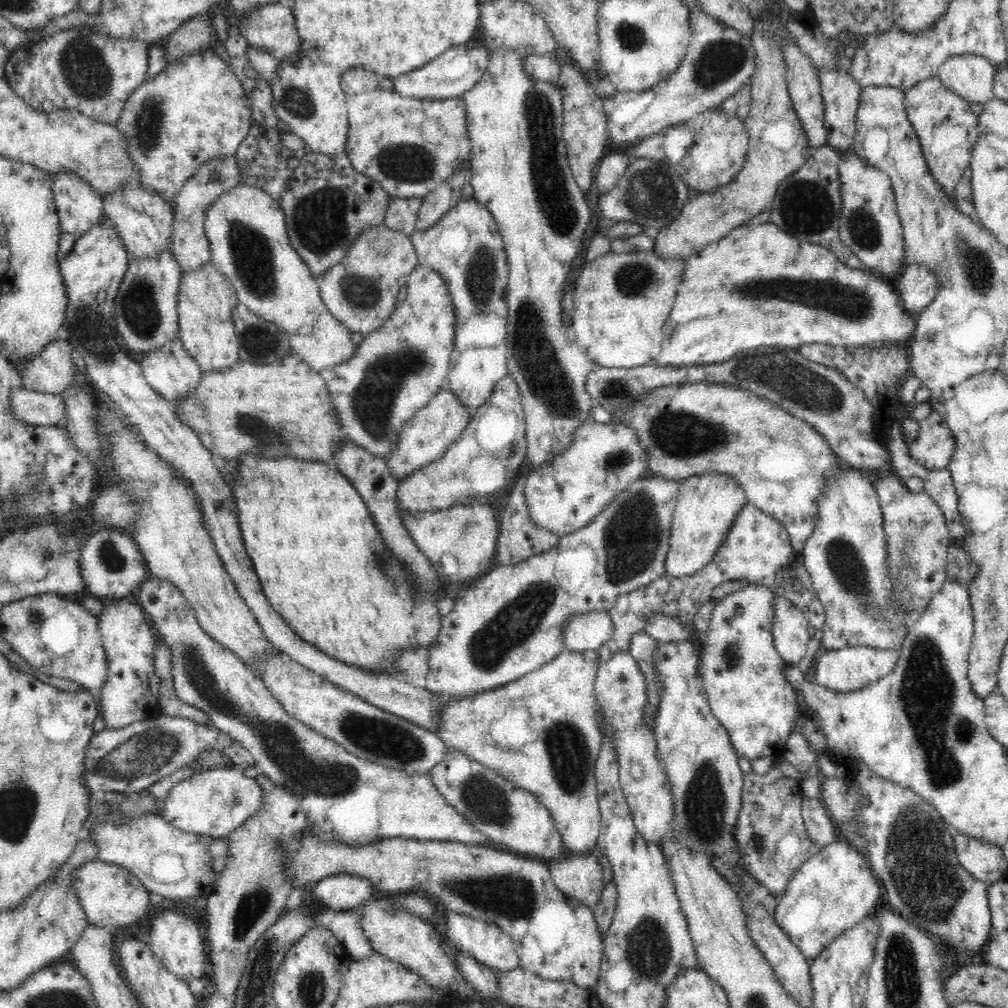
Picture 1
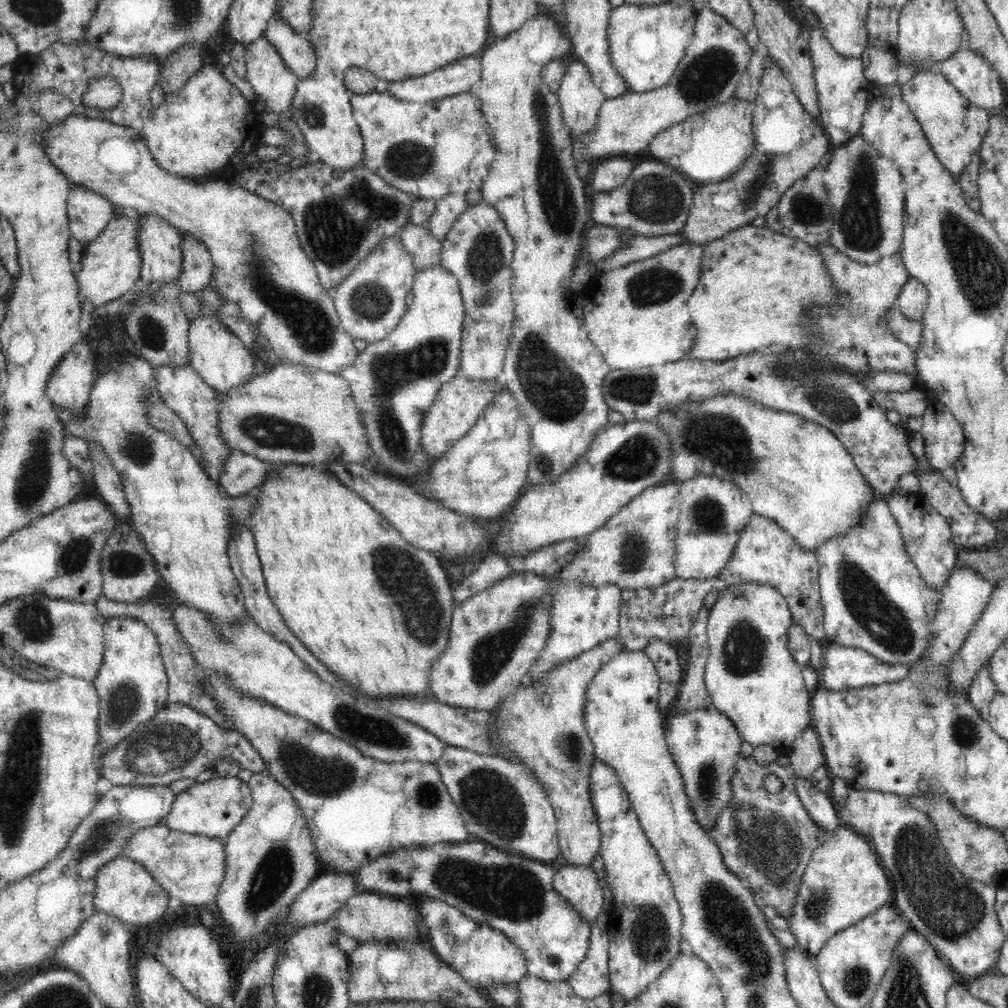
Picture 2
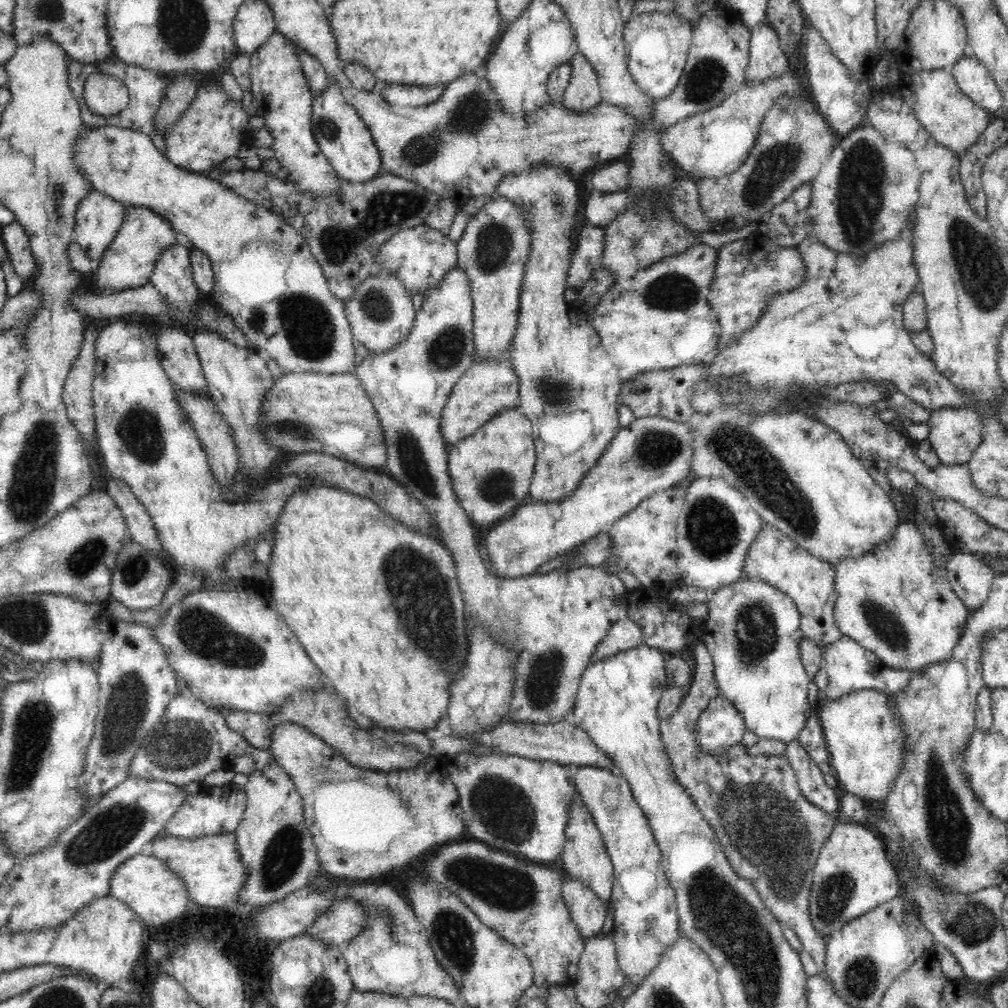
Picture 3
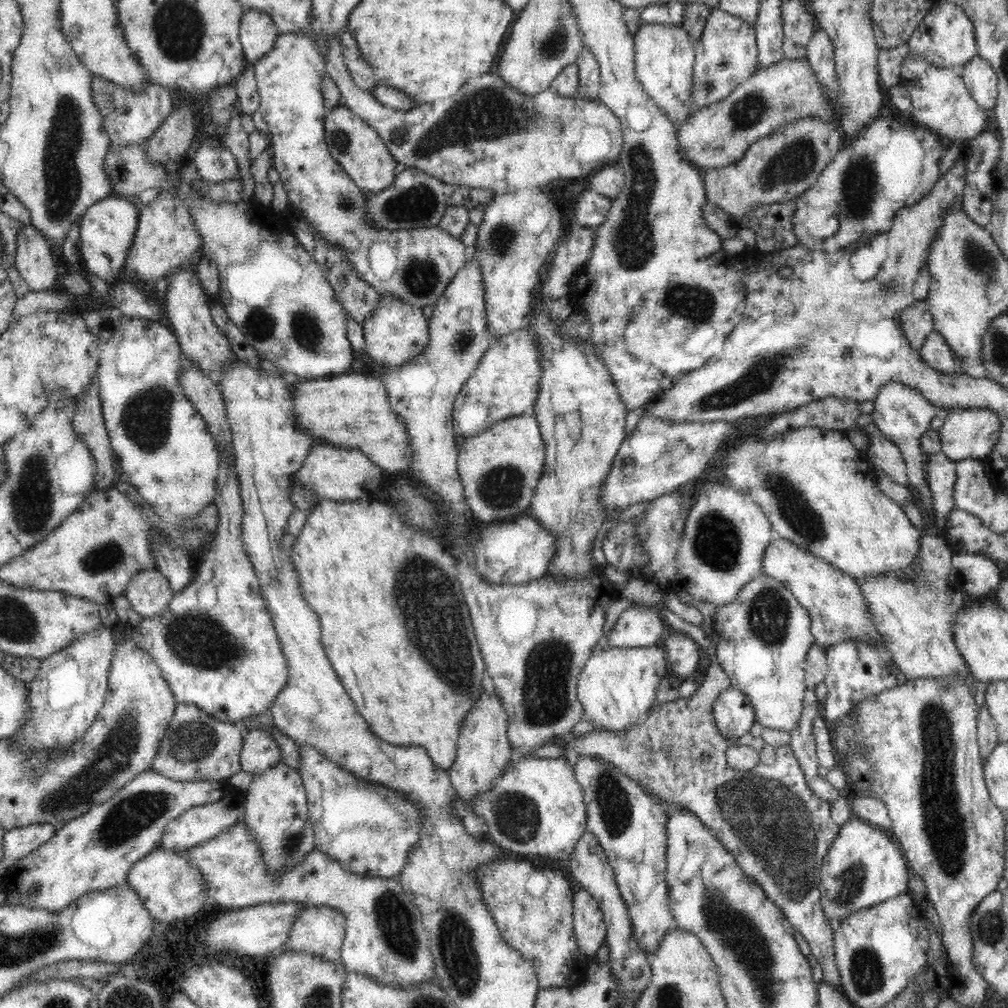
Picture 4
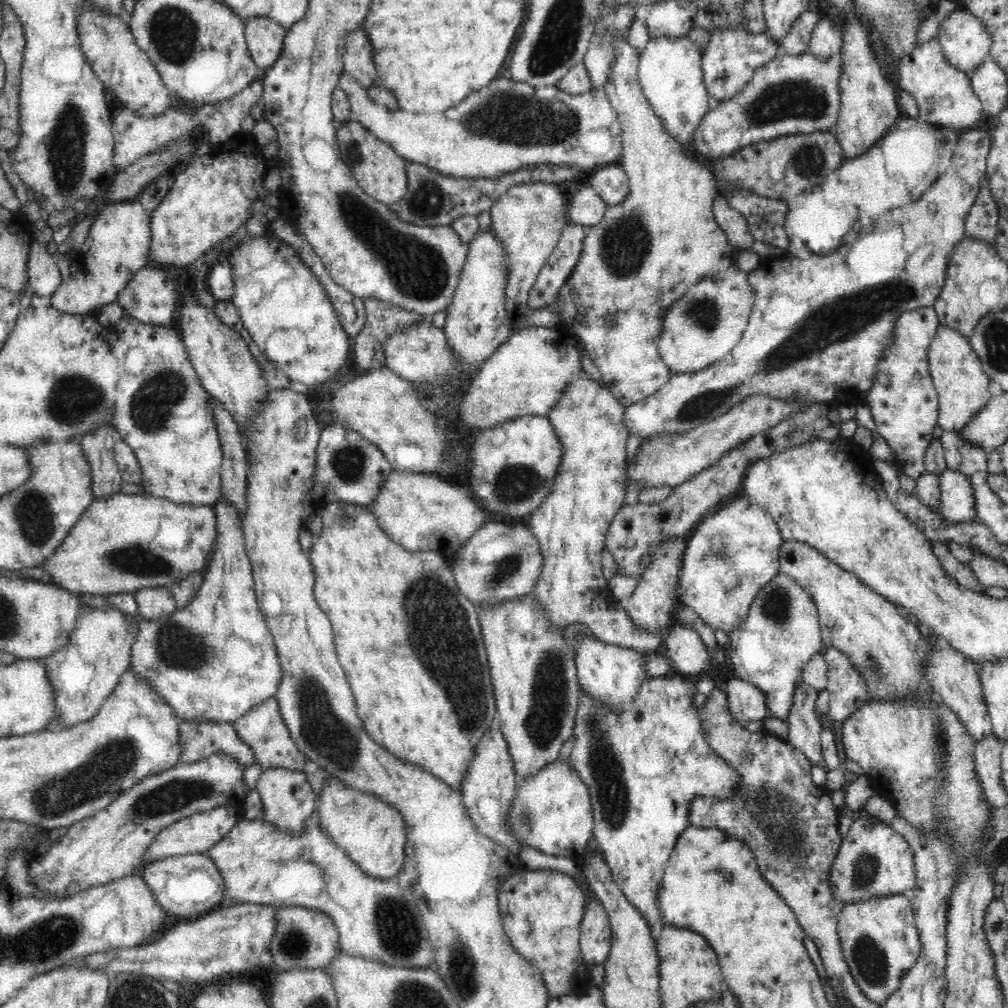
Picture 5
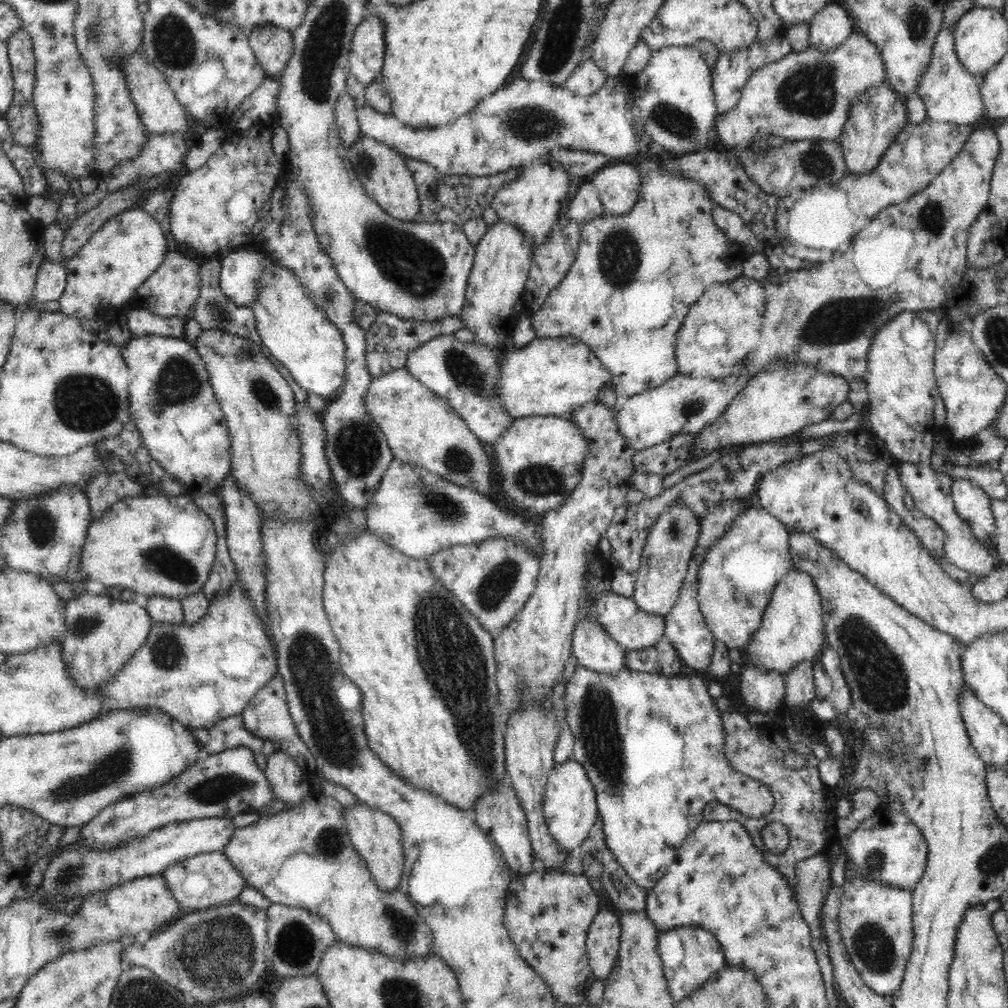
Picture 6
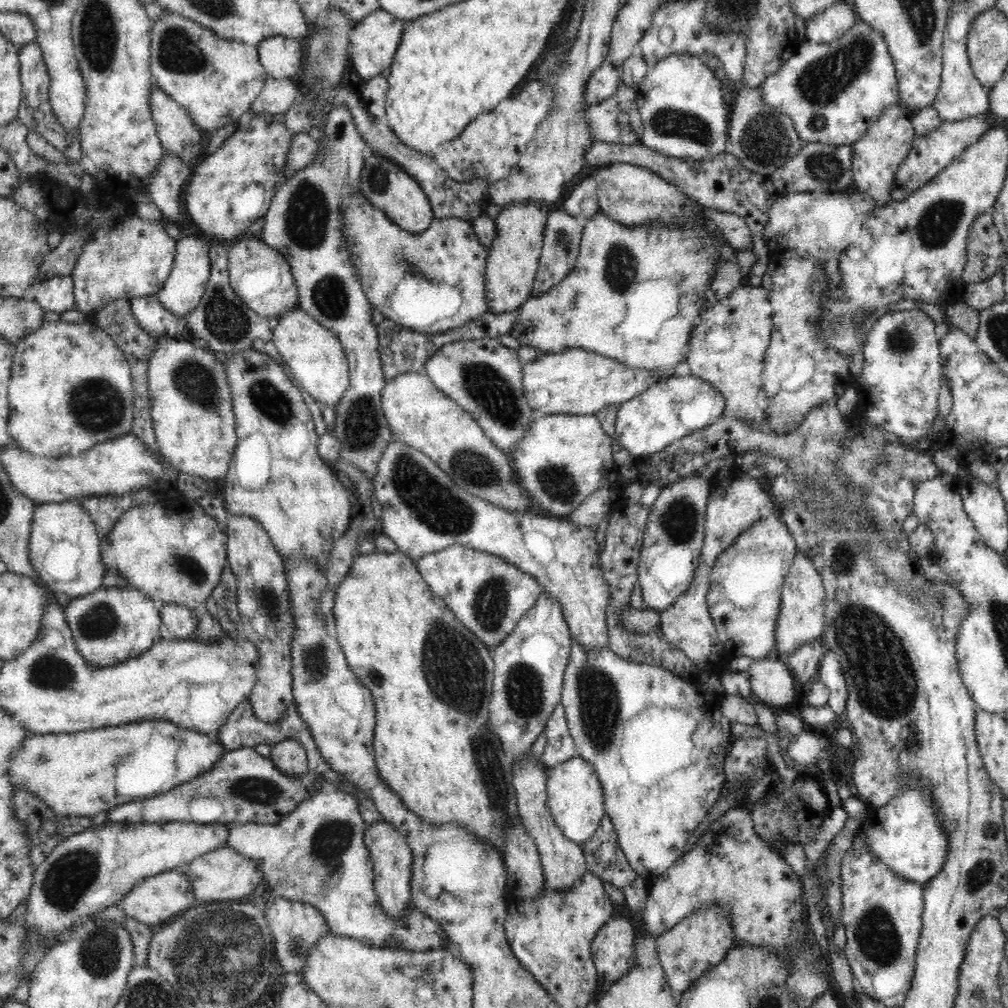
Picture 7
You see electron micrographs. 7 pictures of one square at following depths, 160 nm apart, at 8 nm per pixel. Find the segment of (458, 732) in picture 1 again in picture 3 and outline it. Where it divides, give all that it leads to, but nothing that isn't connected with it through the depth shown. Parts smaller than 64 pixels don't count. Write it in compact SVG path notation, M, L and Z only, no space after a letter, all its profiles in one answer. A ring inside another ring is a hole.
M630 617L618 620L610 627L608 635L598 644L596 652L591 656L590 663L604 660L618 653L625 653L629 649L642 645L642 631ZM576 795L569 806L568 824L565 828L565 835L564 852L562 852L561 857L568 874L588 885L604 904L608 901L611 903L613 864L607 854L603 836L598 830L590 811L586 809L586 805L584 805L584 801L582 801L580 795Z

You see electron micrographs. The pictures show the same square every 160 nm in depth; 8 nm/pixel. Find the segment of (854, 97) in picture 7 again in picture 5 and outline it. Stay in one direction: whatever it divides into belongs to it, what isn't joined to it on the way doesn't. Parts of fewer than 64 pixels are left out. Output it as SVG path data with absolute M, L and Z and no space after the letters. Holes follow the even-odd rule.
M810 52L781 54L757 68L742 92L713 104L692 134L698 156L722 159L741 148L786 135L833 131L840 108L841 55L820 60Z

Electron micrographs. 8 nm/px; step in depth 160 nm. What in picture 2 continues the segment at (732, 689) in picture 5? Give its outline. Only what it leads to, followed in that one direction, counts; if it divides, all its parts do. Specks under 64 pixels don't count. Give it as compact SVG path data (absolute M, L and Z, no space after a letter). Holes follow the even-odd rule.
M700 709L696 712L676 714L665 720L665 733L668 748L682 775L685 791L691 804L693 815L697 823L710 835L716 824L716 818L722 814L722 810L732 800L732 778L737 773L736 762L740 756L742 739L737 728L728 716L713 712L712 710Z

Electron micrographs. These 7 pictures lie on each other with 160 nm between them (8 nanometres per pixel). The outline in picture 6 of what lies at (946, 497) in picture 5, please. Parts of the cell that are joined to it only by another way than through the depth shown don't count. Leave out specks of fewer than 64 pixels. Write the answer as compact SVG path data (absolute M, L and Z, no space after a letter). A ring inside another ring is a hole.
M953 478L951 493L956 512L960 515L960 518L968 524L973 535L981 543L985 542L987 538L990 537L997 538L995 518L991 509L992 498L990 496L967 478Z

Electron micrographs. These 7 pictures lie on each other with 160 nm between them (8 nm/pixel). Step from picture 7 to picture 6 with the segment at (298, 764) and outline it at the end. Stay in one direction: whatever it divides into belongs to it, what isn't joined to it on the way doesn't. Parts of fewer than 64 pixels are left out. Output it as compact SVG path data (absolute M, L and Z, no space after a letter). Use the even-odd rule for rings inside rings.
M274 751L267 756L265 775L273 798L286 802L286 809L296 808L313 792L311 783L304 780L304 772L285 752Z

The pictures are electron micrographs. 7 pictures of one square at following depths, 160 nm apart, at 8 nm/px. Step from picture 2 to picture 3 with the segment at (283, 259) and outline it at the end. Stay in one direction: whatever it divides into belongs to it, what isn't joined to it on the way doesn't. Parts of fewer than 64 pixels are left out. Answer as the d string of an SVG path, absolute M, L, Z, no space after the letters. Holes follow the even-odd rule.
M104 126L104 128L90 127L84 128L84 132L80 132L80 138L77 138L74 153L76 153L76 163L78 167L82 169L82 173L89 180L89 183L93 186L94 191L104 193L105 195L111 196L114 200L124 204L131 204L133 207L145 206L150 210L153 210L156 214L159 214L162 218L165 218L174 231L178 231L183 237L187 237L190 242L193 243L196 249L204 251L209 259L212 261L213 269L215 272L215 285L213 286L212 298L214 302L219 304L220 310L225 310L225 314L232 317L232 321L236 323L236 326L242 330L242 333L246 335L248 339L250 349L253 349L257 353L264 355L266 358L273 358L284 374L290 372L316 372L324 374L341 374L350 373L356 366L356 356L354 355L354 346L352 341L354 340L350 323L348 322L344 302L337 299L327 285L326 277L324 276L322 267L314 255L311 253L311 248L308 243L303 239L302 236L289 224L284 217L272 212L266 208L264 204L256 204L247 198L241 197L240 195L232 192L232 189L224 187L222 183L208 177L208 175L192 173L190 171L183 170L183 168L176 167L170 160L160 153L160 150L156 148L152 139L148 134L147 130L134 131L128 128ZM132 148L132 172L126 170L118 170L114 168L114 164L108 160L110 152L128 152Z

